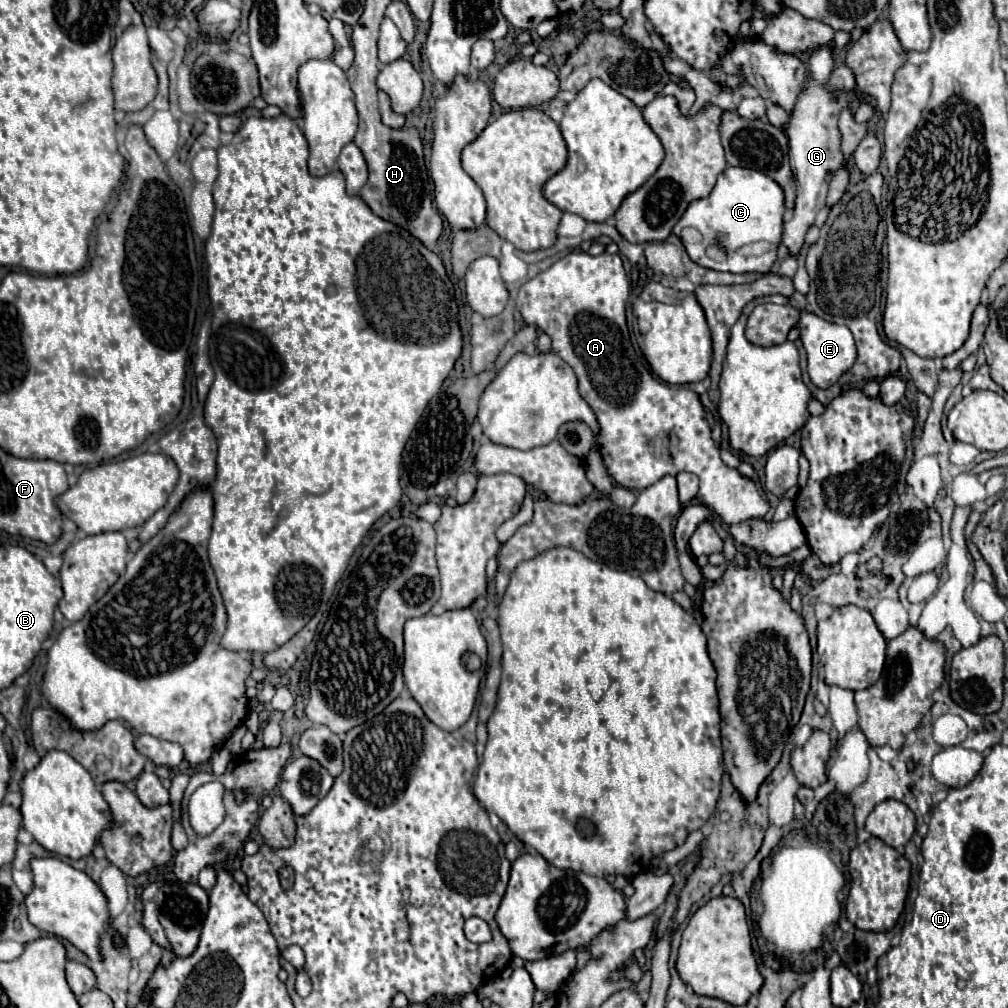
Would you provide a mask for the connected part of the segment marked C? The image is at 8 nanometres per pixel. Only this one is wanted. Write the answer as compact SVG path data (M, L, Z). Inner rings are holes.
M728 166L724 172L718 174L718 182L710 196L694 200L688 204L686 212L674 226L674 234L680 236L682 228L696 228L704 234L714 232L720 244L732 252L742 246L750 246L754 242L762 242L766 250L764 256L740 256L740 266L748 266L742 272L770 272L776 260L776 246L782 238L782 214L784 214L784 192L782 188L768 178L766 174L744 168L744 166ZM764 260L764 262L762 262Z

